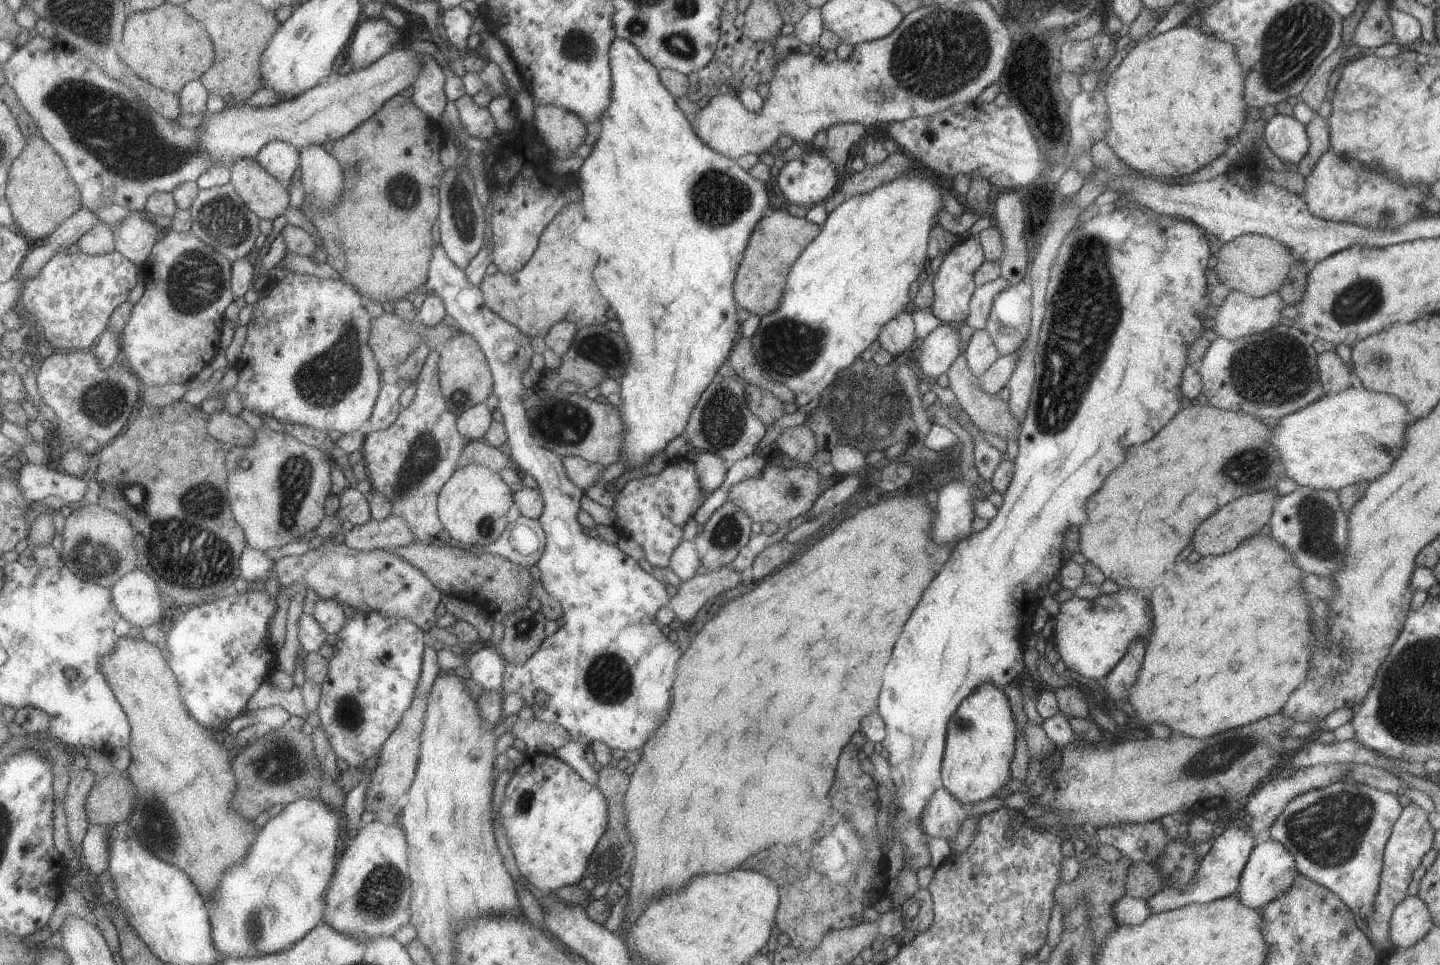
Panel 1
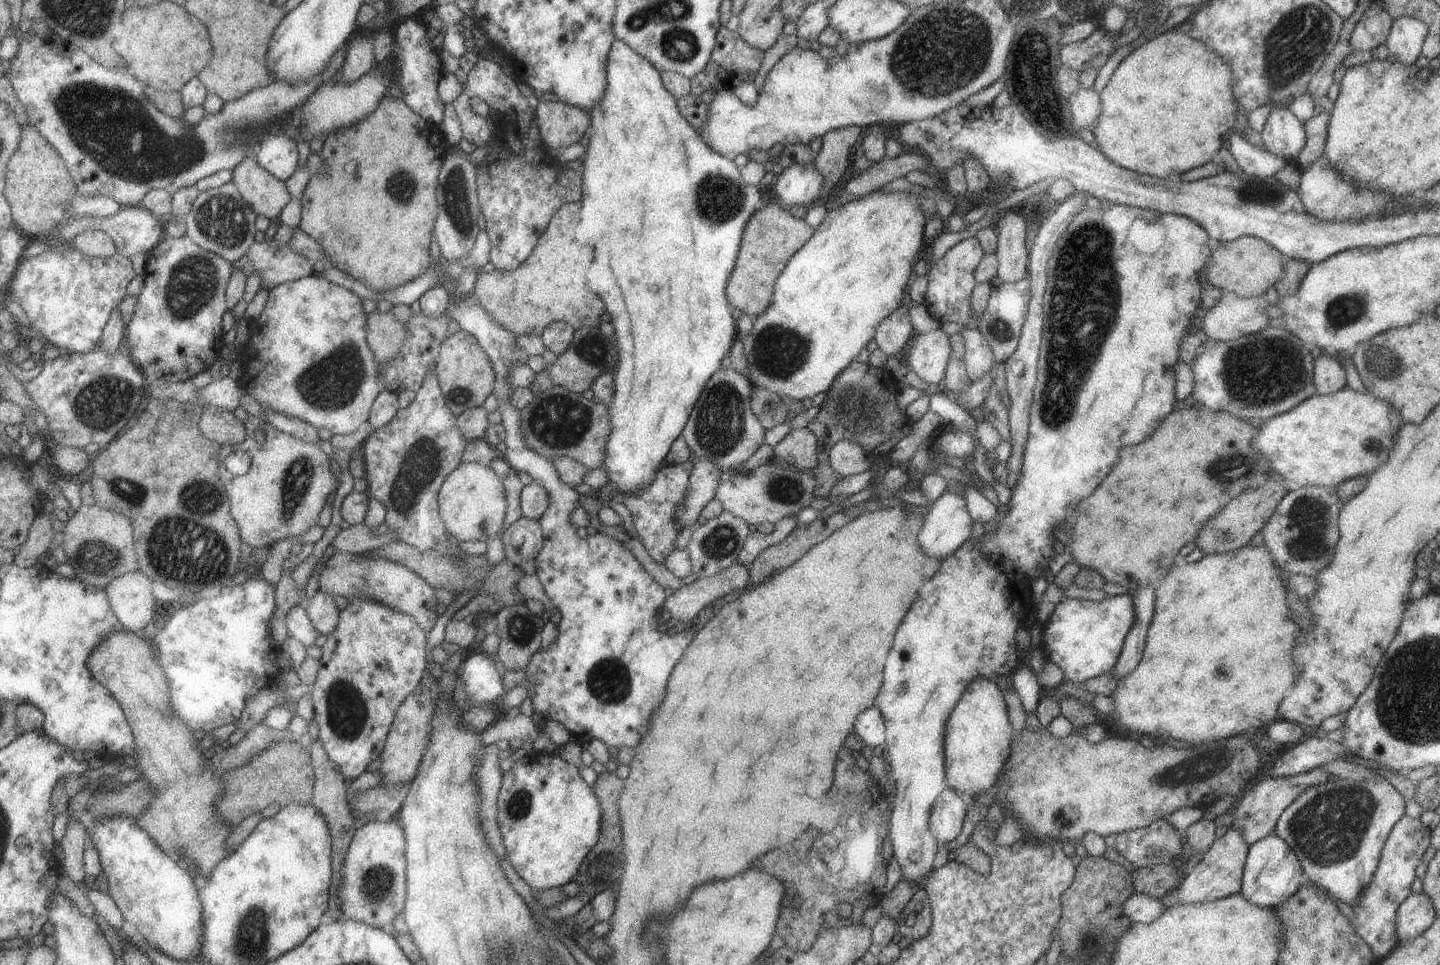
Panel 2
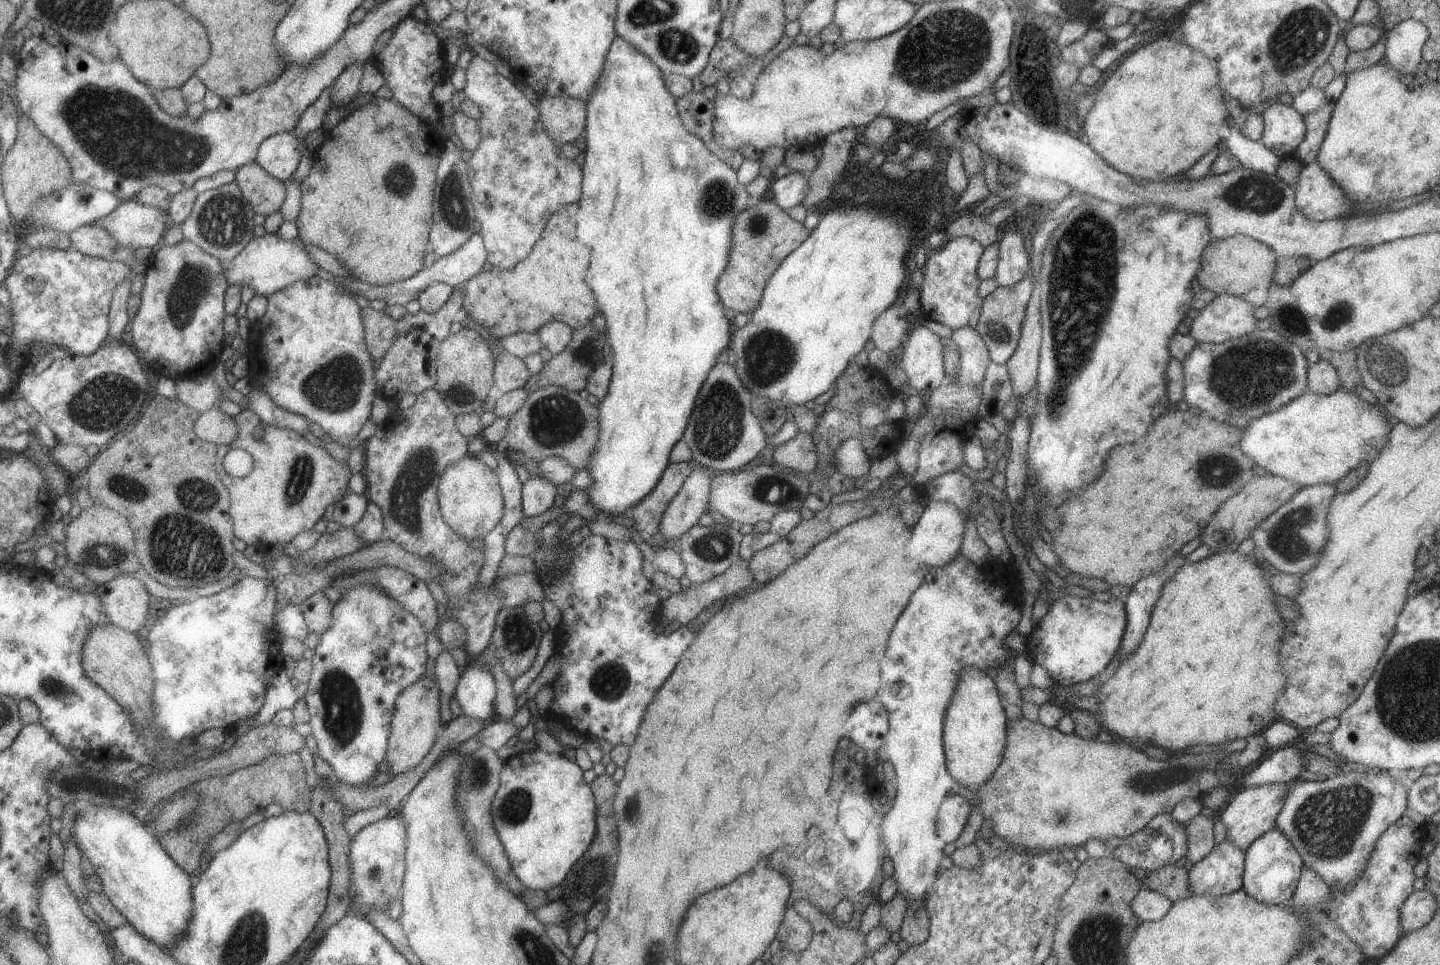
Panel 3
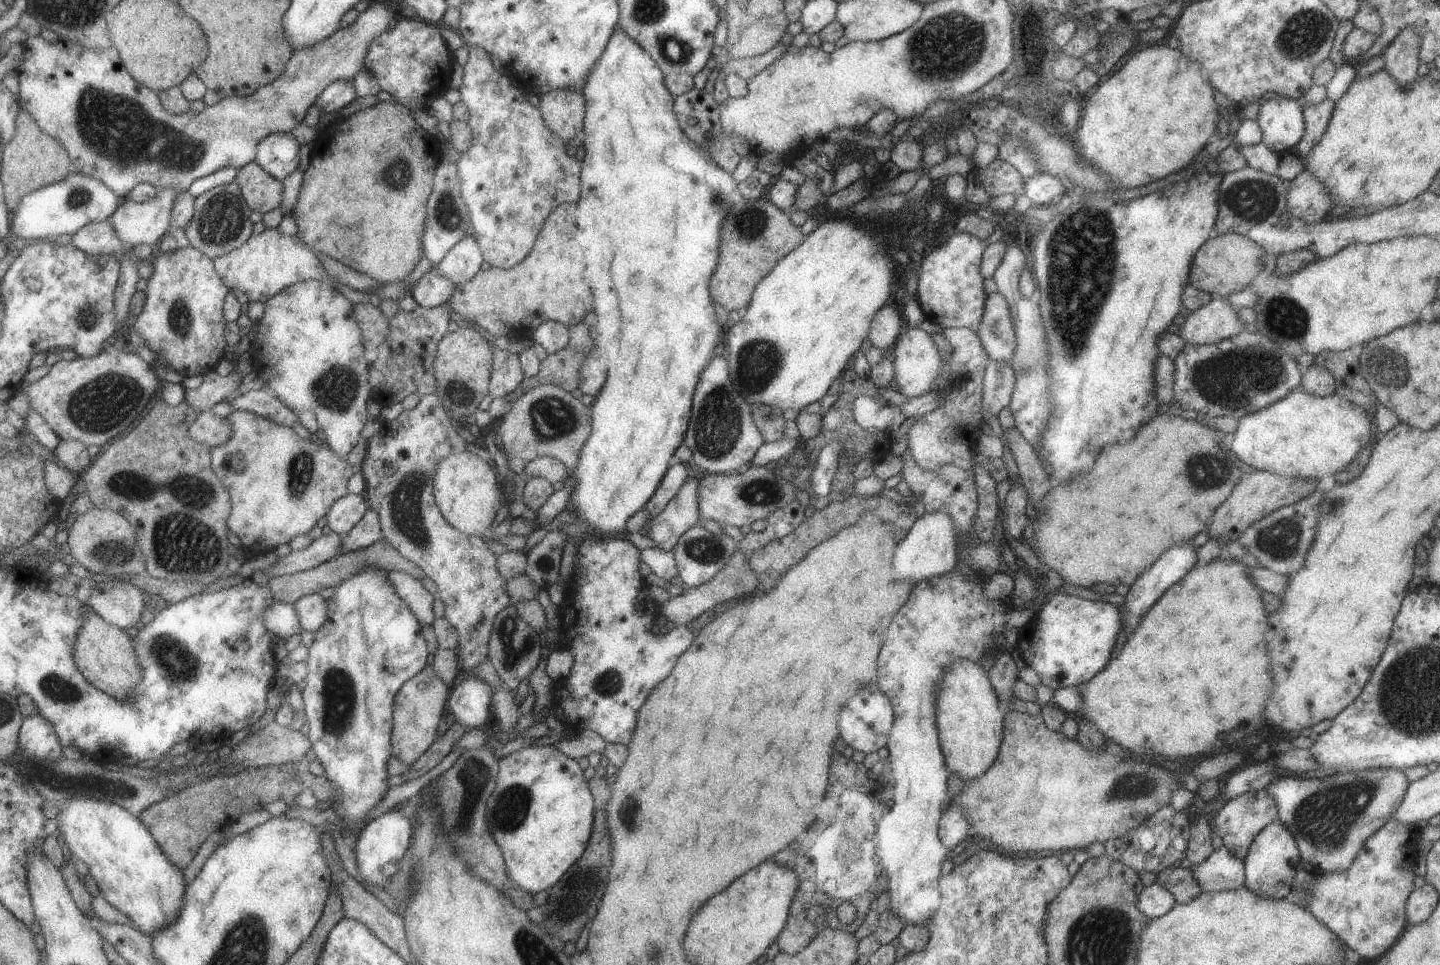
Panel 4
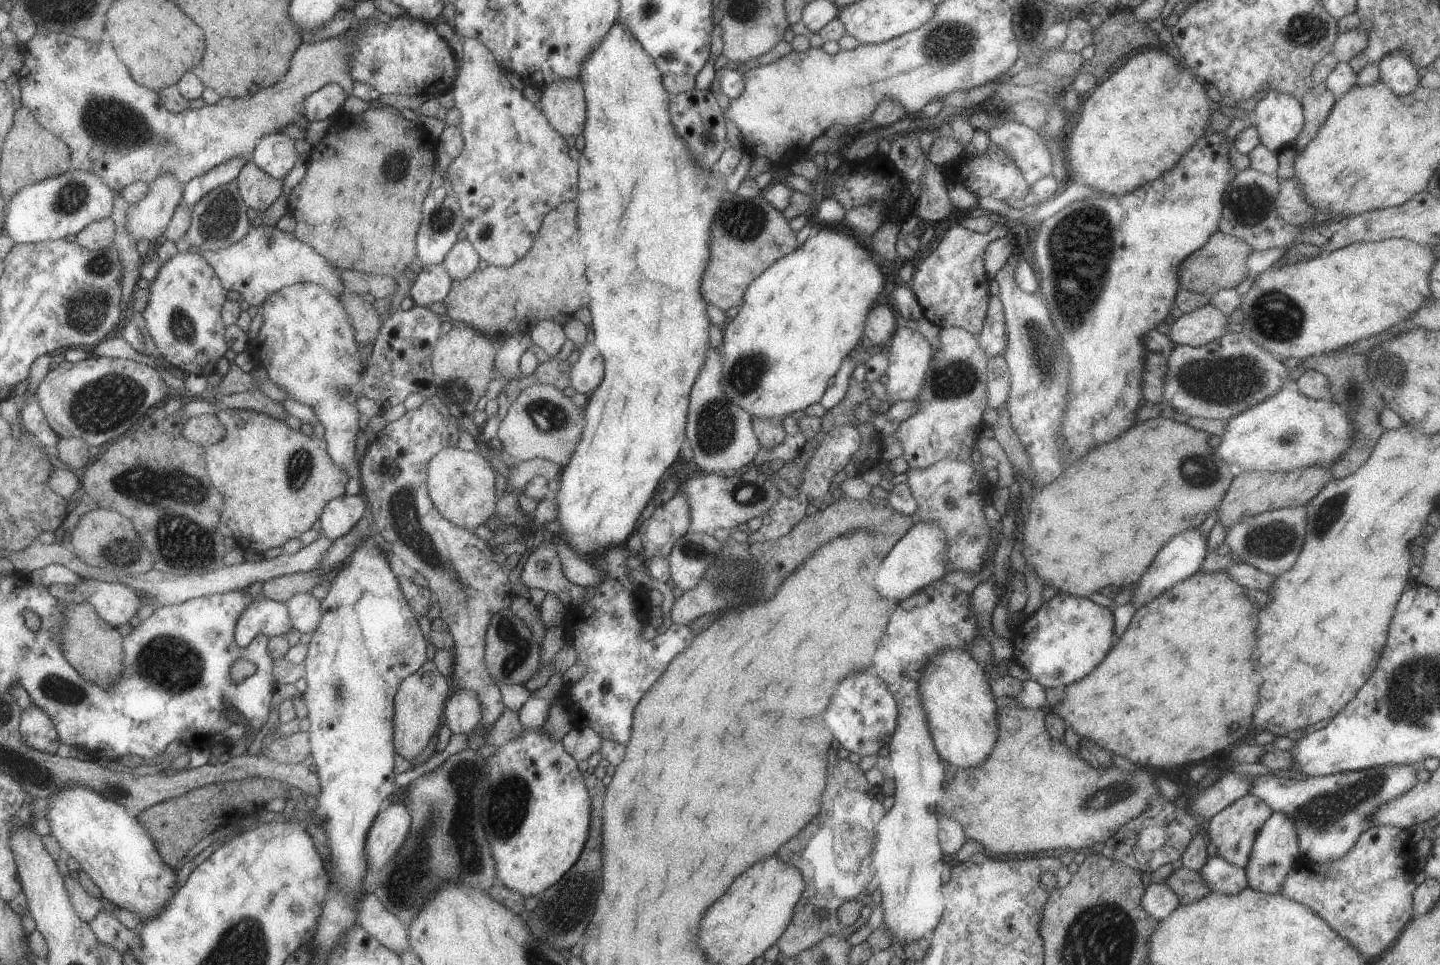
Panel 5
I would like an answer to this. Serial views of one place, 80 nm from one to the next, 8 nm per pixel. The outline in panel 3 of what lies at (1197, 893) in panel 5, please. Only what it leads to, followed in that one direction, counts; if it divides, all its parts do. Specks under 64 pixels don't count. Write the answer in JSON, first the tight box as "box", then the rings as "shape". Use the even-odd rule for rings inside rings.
{"box":[1145,862,1190,903],"shape":[[[1171,862],[1157,870],[1146,871],[1145,886],[1149,890],[1161,893],[1174,903],[1190,895],[1187,873],[1184,867],[1179,868]]]}

